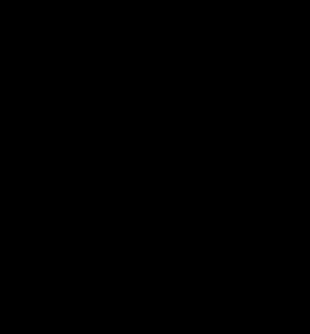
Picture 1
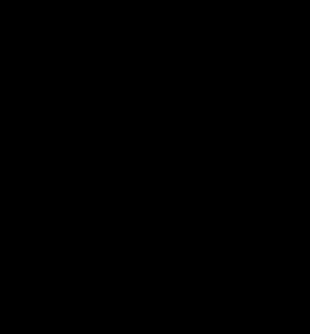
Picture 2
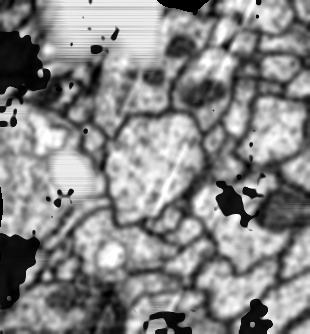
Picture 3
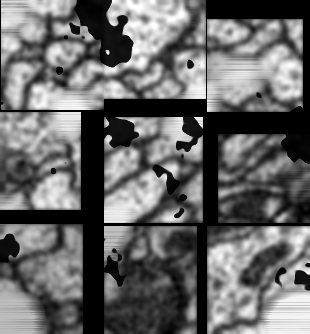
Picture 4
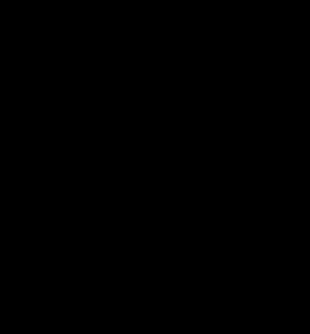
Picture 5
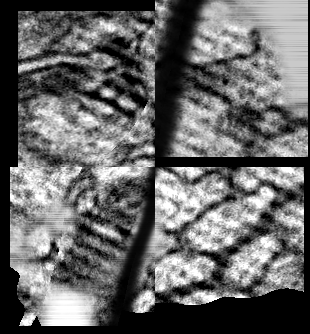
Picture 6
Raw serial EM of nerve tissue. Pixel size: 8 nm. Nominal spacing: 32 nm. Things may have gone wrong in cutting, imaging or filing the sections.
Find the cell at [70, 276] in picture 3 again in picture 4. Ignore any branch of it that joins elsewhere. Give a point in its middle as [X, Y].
[139, 251]

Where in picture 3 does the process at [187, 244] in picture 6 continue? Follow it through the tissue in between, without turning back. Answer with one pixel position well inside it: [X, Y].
[283, 305]

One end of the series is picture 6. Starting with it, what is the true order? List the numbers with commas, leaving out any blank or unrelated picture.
6, 4, 3

